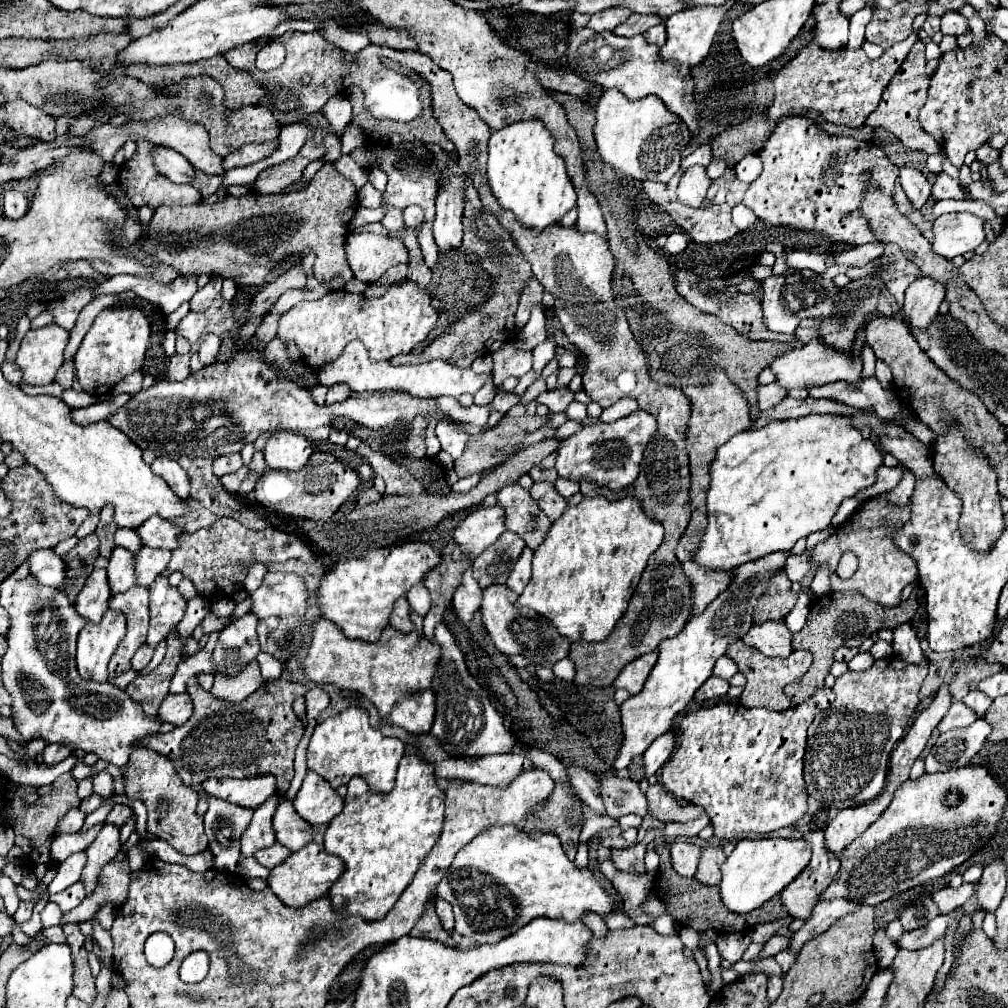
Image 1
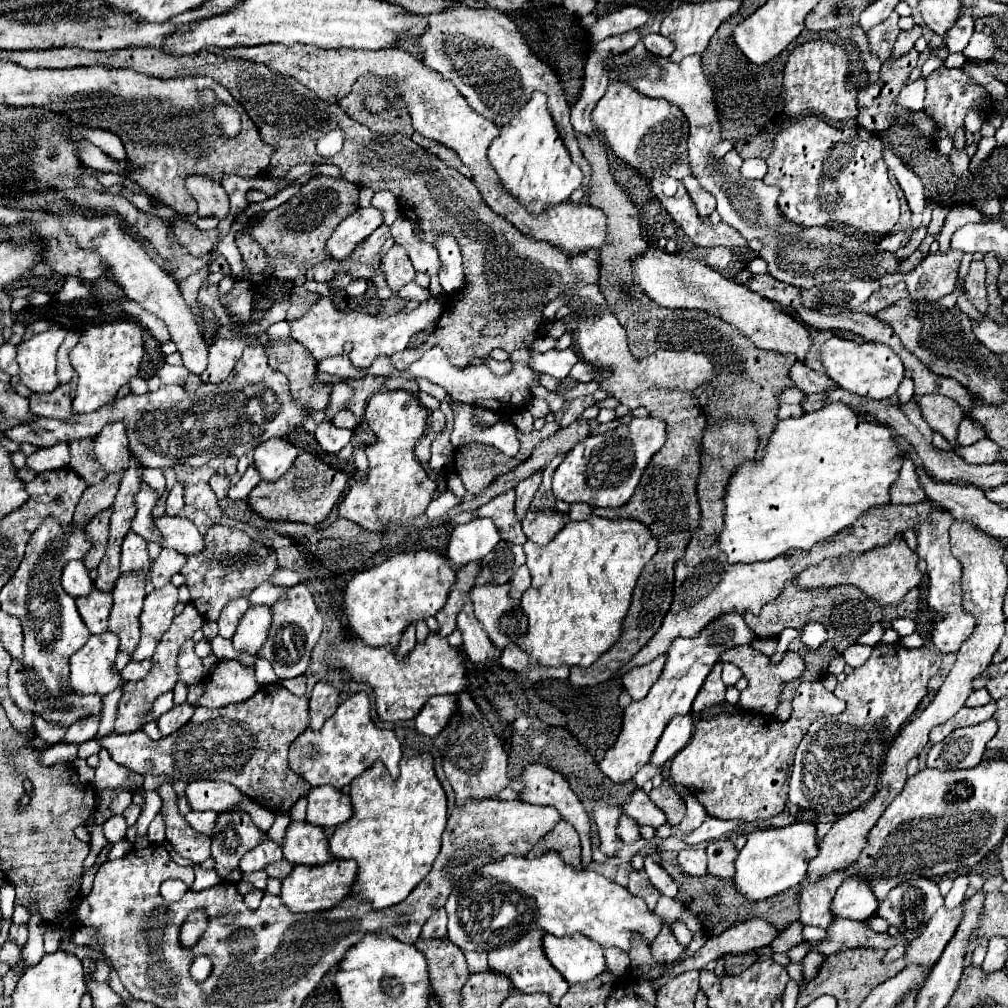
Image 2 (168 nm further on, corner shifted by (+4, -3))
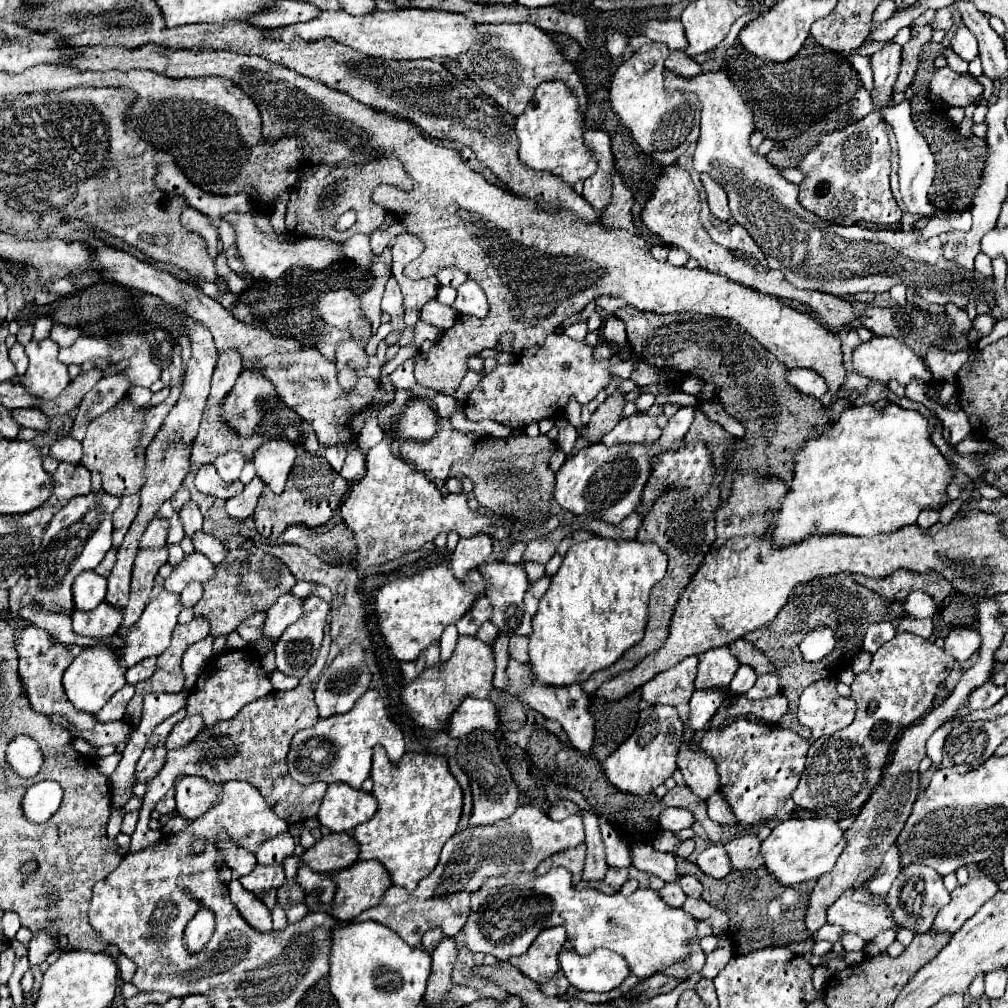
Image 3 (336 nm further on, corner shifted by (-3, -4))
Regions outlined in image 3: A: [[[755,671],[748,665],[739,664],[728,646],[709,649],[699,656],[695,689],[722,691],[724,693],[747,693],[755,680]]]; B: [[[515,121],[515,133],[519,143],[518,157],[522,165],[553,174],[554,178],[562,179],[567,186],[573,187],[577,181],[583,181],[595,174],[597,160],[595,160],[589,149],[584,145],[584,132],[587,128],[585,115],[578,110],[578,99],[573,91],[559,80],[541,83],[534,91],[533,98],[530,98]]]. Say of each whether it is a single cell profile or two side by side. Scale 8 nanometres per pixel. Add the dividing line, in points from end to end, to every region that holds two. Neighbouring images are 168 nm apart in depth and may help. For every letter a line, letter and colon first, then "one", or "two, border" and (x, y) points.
A: two, border (740, 664), (731, 677), (729, 683), (730, 692)
B: one

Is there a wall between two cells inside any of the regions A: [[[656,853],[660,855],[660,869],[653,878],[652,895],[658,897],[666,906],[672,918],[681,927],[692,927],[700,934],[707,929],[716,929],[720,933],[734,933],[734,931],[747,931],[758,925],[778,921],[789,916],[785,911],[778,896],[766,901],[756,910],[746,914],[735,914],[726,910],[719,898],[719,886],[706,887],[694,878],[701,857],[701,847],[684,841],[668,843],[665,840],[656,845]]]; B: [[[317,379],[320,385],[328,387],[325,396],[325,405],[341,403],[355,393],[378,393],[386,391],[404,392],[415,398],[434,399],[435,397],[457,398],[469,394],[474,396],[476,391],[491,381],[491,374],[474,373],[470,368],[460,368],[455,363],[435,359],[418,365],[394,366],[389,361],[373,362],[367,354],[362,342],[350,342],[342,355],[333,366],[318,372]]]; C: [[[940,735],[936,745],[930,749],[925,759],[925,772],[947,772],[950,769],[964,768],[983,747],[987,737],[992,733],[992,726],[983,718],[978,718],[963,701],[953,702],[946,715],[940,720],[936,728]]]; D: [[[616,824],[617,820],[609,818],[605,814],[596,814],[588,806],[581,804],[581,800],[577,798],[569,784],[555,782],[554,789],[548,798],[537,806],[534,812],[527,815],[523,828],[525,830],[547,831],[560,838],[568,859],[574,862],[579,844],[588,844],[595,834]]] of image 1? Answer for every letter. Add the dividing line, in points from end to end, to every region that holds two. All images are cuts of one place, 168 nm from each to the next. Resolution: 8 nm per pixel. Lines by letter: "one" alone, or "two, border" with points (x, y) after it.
A: two, border (671, 843), (669, 848), (671, 866), (682, 876), (693, 878)
B: two, border (328, 387), (331, 384), (343, 382), (352, 393)
C: two, border (979, 718), (970, 724), (956, 727), (940, 734)
D: two, border (583, 804), (584, 819), (583, 827), (578, 837), (579, 843)

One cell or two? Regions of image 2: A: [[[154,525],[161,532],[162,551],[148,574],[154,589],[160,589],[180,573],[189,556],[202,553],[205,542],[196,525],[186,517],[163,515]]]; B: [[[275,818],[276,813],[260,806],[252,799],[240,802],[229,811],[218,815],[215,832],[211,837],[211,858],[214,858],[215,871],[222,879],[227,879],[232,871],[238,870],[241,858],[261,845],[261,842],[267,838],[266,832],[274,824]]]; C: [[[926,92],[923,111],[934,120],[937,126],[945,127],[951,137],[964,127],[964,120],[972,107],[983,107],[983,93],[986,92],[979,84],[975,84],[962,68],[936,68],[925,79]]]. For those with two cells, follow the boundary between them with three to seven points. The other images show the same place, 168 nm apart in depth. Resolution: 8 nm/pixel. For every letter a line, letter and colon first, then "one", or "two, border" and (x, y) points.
A: two, border (162, 548), (173, 548), (188, 556)
B: two, border (229, 811), (239, 810), (247, 813), (253, 823), (265, 833)
C: one

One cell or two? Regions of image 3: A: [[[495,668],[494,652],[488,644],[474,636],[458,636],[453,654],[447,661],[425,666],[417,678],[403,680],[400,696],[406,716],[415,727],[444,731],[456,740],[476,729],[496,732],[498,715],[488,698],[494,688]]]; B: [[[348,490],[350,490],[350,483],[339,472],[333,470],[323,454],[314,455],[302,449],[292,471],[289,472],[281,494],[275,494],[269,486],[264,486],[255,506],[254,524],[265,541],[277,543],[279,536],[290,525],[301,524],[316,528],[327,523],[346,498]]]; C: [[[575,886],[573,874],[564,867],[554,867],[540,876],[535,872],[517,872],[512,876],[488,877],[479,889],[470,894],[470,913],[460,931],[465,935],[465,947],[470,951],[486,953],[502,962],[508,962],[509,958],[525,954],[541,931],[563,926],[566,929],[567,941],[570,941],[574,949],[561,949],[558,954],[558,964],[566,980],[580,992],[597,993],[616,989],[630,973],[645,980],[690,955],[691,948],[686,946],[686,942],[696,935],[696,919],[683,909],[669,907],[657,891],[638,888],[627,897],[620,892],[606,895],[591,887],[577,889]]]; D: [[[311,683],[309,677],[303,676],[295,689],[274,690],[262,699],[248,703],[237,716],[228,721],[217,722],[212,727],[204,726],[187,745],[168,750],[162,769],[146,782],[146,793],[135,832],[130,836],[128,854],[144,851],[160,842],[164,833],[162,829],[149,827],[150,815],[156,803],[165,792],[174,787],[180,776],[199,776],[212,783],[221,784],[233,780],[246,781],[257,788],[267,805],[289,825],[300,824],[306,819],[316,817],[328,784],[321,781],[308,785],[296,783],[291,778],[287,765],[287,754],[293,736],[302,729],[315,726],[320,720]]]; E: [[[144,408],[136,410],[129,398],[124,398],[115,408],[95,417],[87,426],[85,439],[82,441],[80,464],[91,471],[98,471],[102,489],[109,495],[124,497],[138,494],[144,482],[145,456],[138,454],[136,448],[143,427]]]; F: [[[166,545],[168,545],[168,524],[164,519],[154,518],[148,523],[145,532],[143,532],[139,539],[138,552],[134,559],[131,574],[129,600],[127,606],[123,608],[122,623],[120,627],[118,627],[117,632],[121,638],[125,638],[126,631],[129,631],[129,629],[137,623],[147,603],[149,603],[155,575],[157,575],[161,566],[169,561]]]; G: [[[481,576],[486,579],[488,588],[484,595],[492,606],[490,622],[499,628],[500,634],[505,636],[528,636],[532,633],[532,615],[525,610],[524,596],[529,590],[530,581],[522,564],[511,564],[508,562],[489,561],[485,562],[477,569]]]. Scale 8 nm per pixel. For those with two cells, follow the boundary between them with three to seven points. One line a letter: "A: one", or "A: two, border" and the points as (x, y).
A: two, border (487, 698), (466, 697), (452, 711), (443, 728), (444, 730)
B: one
C: two, border (574, 949), (578, 954), (584, 954), (592, 948), (609, 948), (624, 958), (630, 972)
D: one
E: one
F: two, border (165, 548), (151, 549), (138, 550)
G: one

